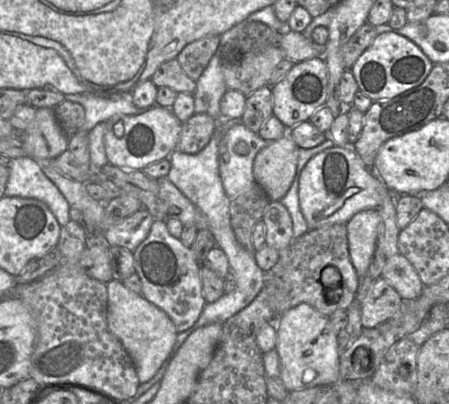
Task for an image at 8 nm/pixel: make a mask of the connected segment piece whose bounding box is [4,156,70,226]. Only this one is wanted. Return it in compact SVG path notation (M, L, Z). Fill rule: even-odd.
M30 157L10 159L4 196L33 198L45 203L61 226L70 221L70 206L57 186L44 174L41 162Z

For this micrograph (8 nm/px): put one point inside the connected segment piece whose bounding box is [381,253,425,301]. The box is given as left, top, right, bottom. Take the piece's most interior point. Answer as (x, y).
(398, 272)

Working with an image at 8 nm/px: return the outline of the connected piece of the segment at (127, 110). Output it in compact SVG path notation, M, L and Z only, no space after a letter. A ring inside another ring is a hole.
M92 93L66 94L66 100L80 103L85 110L83 131L89 132L97 123L116 115L139 114L146 109L137 108L129 96L108 97Z

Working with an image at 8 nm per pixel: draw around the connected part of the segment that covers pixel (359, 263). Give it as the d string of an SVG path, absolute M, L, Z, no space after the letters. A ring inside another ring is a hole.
M374 208L356 213L346 223L349 257L358 278L367 272L377 247L379 222L380 215Z

